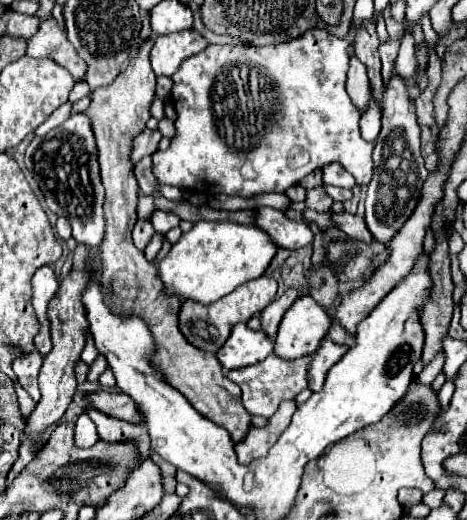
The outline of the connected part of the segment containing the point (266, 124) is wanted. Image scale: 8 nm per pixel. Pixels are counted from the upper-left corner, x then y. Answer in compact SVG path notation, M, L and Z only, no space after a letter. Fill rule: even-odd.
M313 27L309 31L305 31L301 37L291 39L287 43L277 43L277 45L267 45L267 47L253 47L253 45L209 45L205 51L185 59L179 67L179 71L173 75L173 89L171 89L171 101L173 107L177 111L177 119L175 119L175 137L171 139L171 145L167 151L157 151L153 155L153 173L155 177L165 183L165 185L175 185L179 189L187 189L187 191L199 191L199 193L207 193L207 187L211 193L225 193L225 195L239 195L239 197L253 197L259 193L271 193L271 191L281 191L285 193L291 185L297 185L305 175L309 175L311 171L327 165L327 163L341 163L355 179L357 183L367 185L369 179L373 177L374 163L371 161L371 153L373 153L375 143L367 142L361 133L359 133L359 111L353 107L347 91L345 91L345 81L347 81L347 69L349 69L349 55L347 55L347 47L353 45L355 41L355 27L351 27L351 31L347 33L347 37L343 39L335 39L335 35L331 35L325 29Z

